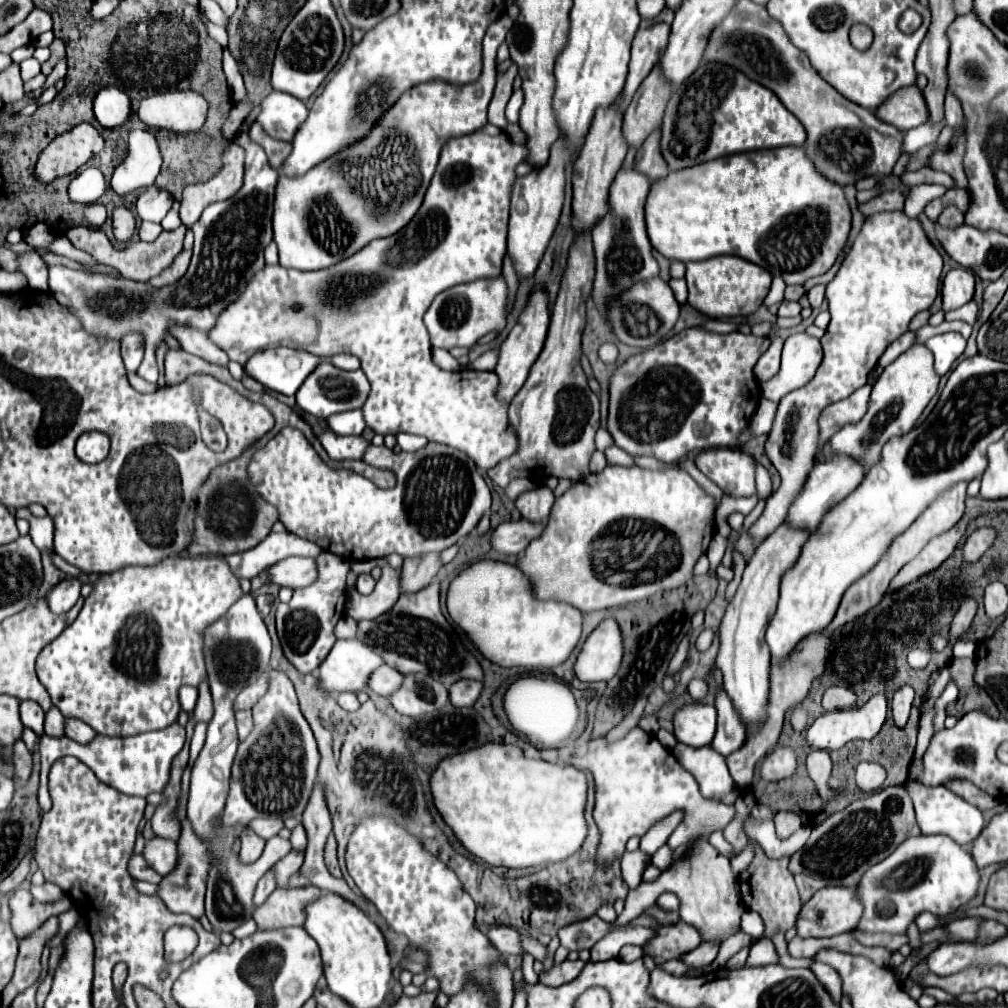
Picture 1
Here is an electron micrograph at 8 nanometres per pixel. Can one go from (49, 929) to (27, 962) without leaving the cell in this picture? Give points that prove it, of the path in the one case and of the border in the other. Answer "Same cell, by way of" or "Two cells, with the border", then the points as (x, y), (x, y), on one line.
Same cell, by way of (34, 955)

